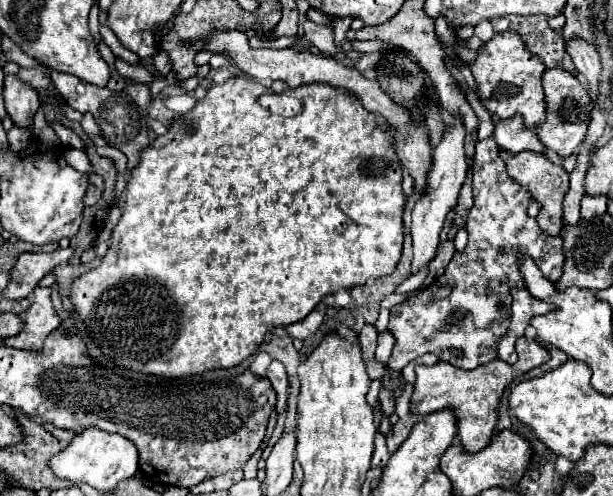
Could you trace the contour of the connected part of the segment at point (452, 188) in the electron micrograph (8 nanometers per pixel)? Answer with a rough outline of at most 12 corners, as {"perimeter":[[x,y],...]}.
{"perimeter":[[461,120],[433,152],[411,208],[413,274],[433,260],[467,172]]}

